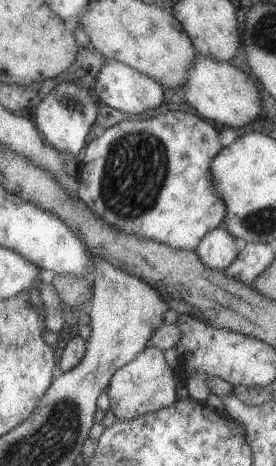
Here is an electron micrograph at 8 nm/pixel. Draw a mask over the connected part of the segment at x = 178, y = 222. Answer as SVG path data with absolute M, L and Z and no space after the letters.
M160 109L157 112L146 114L140 119L131 117L118 121L117 124L108 127L99 137L85 145L83 158L76 172L78 197L101 221L104 221L107 225L114 226L116 230L138 236L139 238L152 239L169 247L177 248L178 250L195 251L199 240L208 231L223 225L224 205L220 197L215 193L209 171L209 164L211 163L212 157L215 157L215 154L221 149L219 141L217 140L218 134L219 133L215 131L205 119L197 115L189 114L188 112L171 112Z

